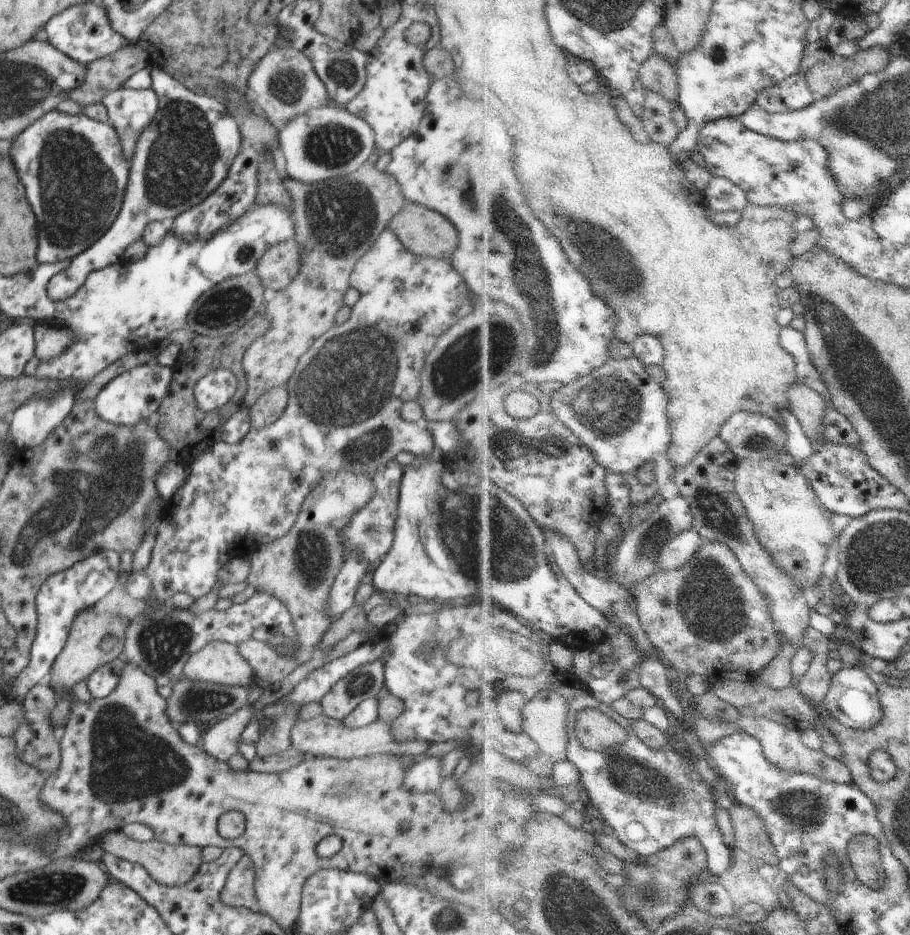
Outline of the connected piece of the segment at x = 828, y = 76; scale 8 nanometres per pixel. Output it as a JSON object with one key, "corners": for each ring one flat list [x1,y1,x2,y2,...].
{"corners":[[874,47,860,51,856,58,844,58,832,51,808,72,806,82,815,97,833,97,867,74,882,72,891,61,891,49]]}

